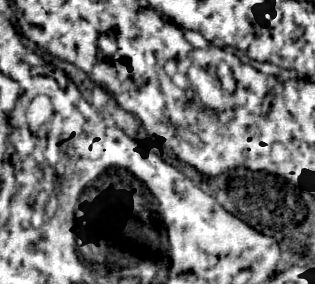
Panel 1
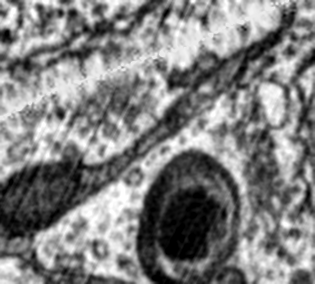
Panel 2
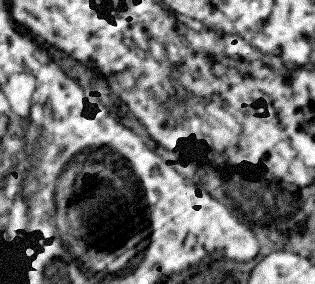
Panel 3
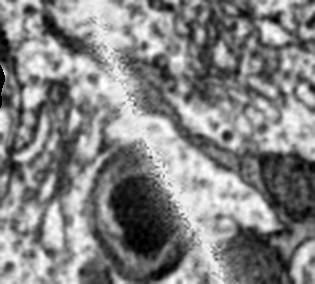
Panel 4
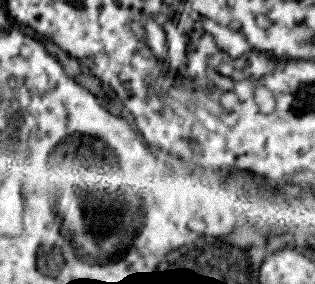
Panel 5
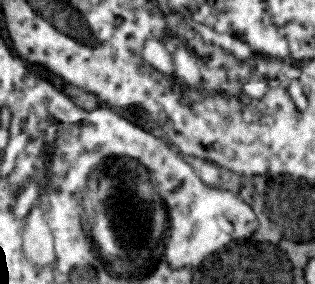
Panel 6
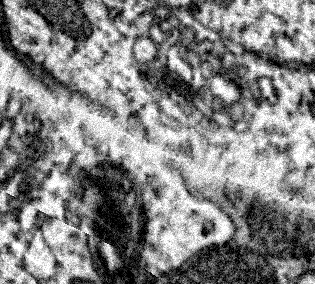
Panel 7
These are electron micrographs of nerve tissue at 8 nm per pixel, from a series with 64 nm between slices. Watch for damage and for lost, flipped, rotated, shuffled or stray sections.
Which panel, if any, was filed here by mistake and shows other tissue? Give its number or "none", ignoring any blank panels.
none

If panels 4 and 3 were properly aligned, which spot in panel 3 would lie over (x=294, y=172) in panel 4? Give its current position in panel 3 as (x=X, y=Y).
(x=259, y=190)

